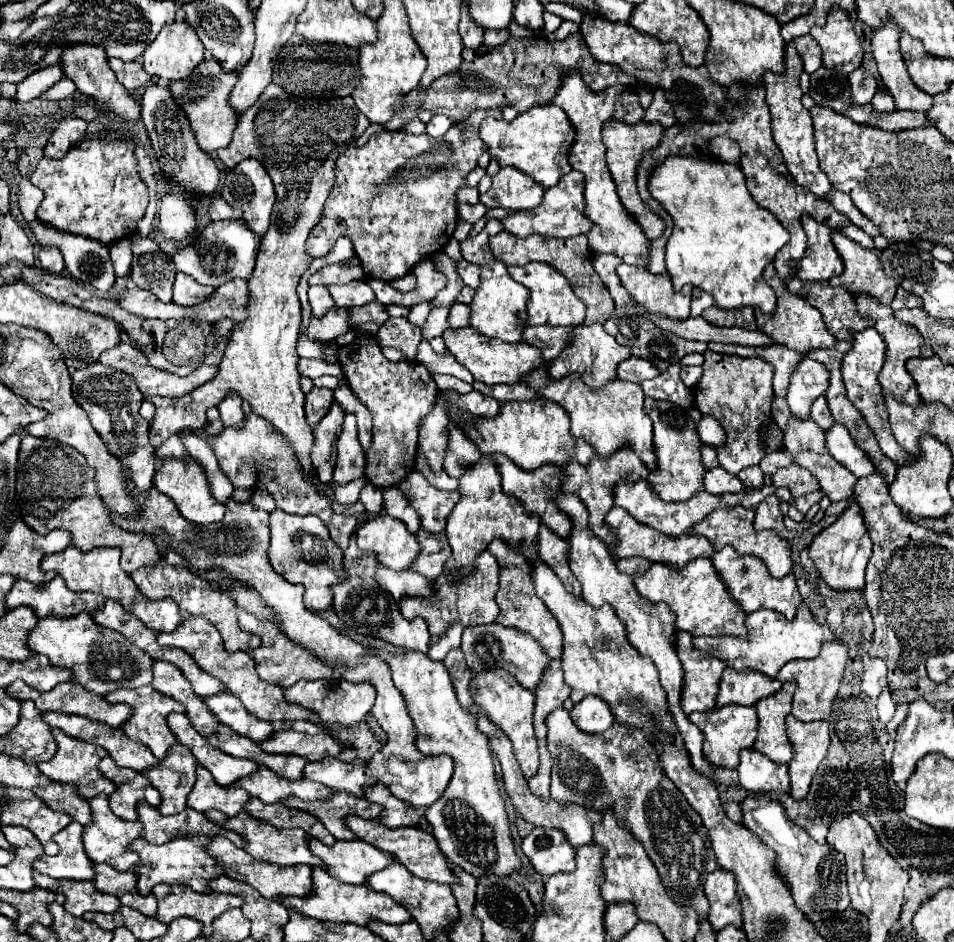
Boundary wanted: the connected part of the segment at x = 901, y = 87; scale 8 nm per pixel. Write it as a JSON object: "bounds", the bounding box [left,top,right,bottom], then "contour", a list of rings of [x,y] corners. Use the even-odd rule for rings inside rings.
{"bounds":[871,22,933,114],"contour":[[[889,22],[889,26],[883,26],[881,30],[875,30],[871,46],[873,58],[877,62],[885,88],[895,98],[897,110],[927,114],[933,106],[933,96],[925,94],[911,82],[899,52],[899,36],[901,32],[897,30],[897,26],[893,26],[893,22]]]}

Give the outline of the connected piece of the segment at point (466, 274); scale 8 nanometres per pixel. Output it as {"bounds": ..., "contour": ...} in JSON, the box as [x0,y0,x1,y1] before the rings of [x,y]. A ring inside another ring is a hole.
{"bounds":[457,260,481,288],"contour":[[[459,260],[457,262],[457,272],[461,274],[465,286],[479,288],[479,284],[481,284],[481,268],[477,264],[469,264],[465,260]]]}

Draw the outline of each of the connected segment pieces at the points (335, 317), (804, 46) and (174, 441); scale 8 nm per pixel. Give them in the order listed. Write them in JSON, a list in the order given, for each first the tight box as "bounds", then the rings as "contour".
[{"bounds":[309,306,349,342],"contour":[[[335,306],[325,314],[325,318],[321,318],[321,320],[311,318],[309,338],[317,340],[317,342],[327,342],[327,340],[339,338],[347,330],[349,330],[349,314],[345,308]]]},{"bounds":[793,34,823,72],"contour":[[[809,34],[793,38],[793,44],[803,60],[803,70],[805,72],[815,72],[823,66],[823,58],[821,58],[821,48],[817,46],[817,42],[813,42],[813,38]]]},{"bounds":[157,434,187,458],"contour":[[[175,434],[173,438],[167,438],[159,448],[157,448],[157,458],[181,458],[183,454],[187,454],[179,434]]]}]

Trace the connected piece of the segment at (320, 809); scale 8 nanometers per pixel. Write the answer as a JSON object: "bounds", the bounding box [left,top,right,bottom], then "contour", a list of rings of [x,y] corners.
{"bounds":[283,792,383,840],"contour":[[[335,792],[333,798],[329,800],[315,800],[315,802],[305,802],[297,798],[289,798],[289,802],[283,802],[289,808],[299,808],[309,814],[313,814],[317,820],[323,822],[323,826],[337,838],[337,840],[355,840],[357,836],[347,828],[345,818],[349,814],[357,814],[361,818],[379,818],[383,812],[381,806],[367,802],[365,798],[357,798],[353,794],[345,792]]]}

